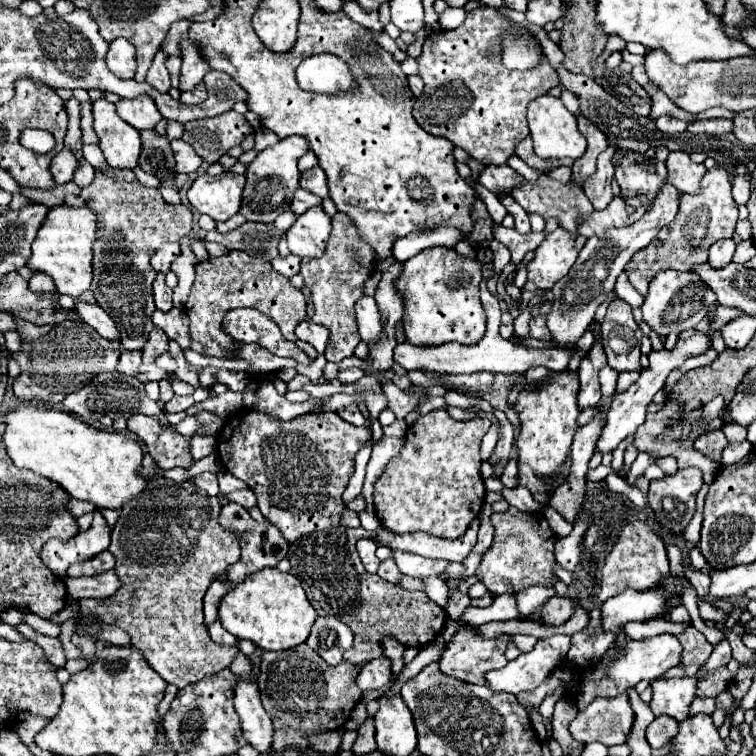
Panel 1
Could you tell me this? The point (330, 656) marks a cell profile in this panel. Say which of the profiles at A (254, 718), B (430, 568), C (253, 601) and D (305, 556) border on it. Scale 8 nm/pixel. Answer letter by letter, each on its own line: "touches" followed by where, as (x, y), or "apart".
A: apart
B: apart
C: touches (310, 629)
D: touches (349, 627)

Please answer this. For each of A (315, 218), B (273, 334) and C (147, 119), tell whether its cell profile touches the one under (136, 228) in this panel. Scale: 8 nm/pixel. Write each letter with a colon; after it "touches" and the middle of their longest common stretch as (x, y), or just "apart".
A: apart
B: apart
C: apart

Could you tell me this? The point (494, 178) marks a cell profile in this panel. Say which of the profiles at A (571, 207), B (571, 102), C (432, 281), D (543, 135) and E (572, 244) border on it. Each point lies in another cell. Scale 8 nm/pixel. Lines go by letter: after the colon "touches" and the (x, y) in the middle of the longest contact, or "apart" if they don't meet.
A: touches (515, 187)
B: apart
C: apart
D: apart
E: apart

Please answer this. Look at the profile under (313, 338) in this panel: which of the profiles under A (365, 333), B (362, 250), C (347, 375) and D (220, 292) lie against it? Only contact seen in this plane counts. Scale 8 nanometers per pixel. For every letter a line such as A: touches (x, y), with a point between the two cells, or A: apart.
A: apart
B: touches (327, 329)
C: apart
D: touches (297, 325)

